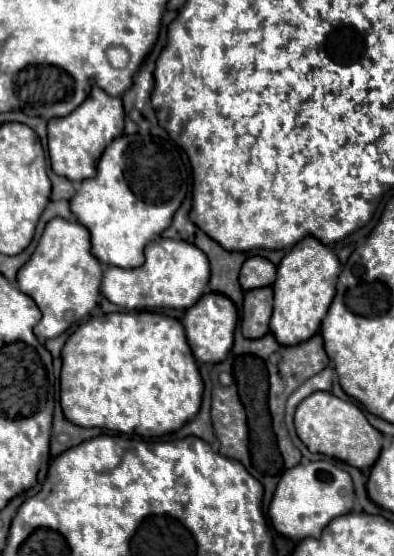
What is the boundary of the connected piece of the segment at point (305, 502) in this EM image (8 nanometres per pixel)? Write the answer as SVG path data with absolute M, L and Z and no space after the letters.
M307 462L297 464L291 470L283 474L279 480L271 506L269 506L269 518L273 528L291 540L303 540L303 538L319 538L323 526L331 522L337 516L349 514L353 510L353 482L351 476L337 468L333 462Z

